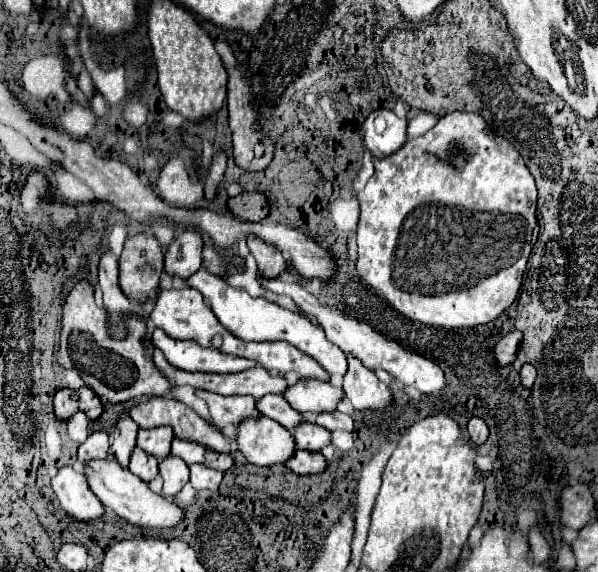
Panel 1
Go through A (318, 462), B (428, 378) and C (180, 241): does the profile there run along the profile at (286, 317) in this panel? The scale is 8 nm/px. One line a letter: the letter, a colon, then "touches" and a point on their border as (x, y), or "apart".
A: apart
B: touches (330, 341)
C: touches (193, 272)

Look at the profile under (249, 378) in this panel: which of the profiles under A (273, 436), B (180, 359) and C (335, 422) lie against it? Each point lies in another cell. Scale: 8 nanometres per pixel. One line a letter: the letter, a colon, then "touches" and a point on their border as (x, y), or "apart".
A: apart
B: touches (198, 371)
C: apart

